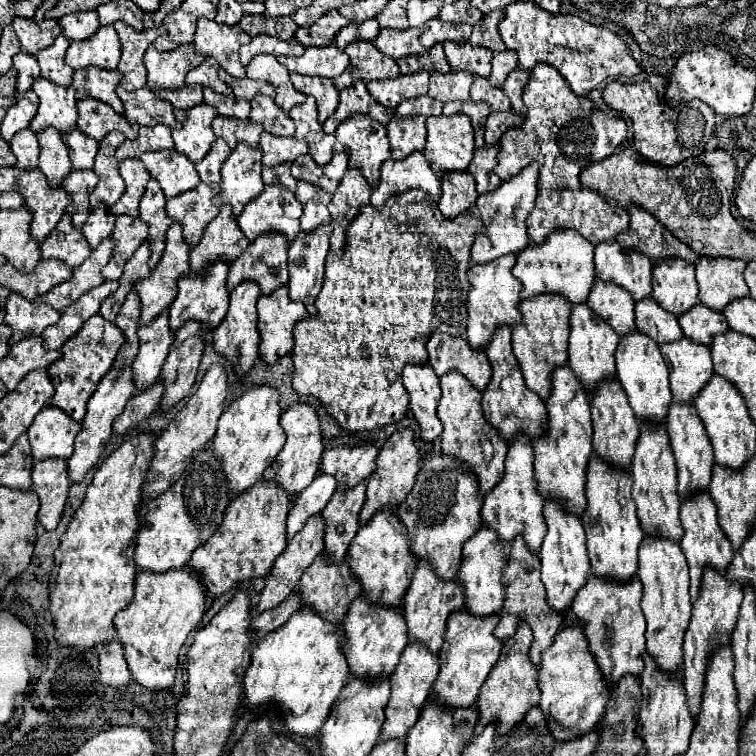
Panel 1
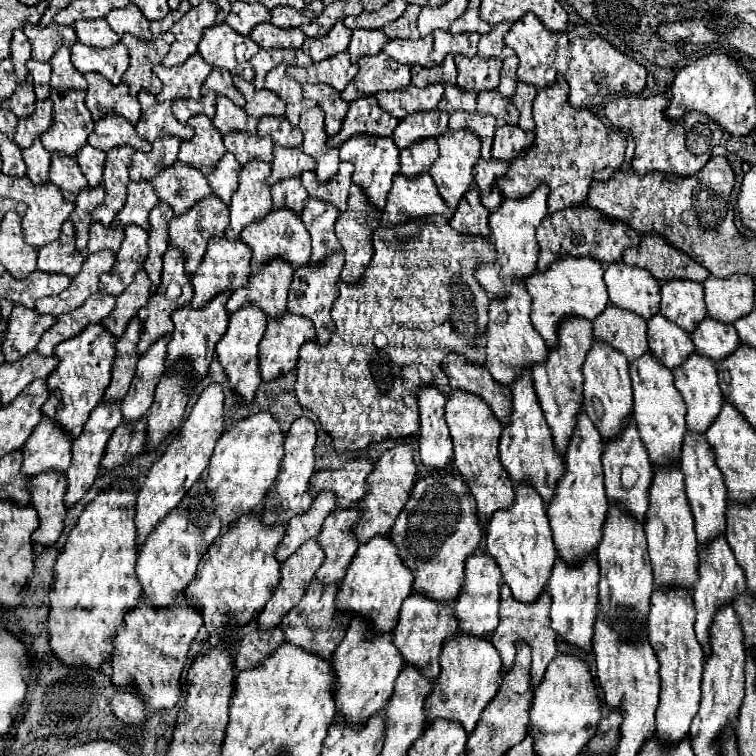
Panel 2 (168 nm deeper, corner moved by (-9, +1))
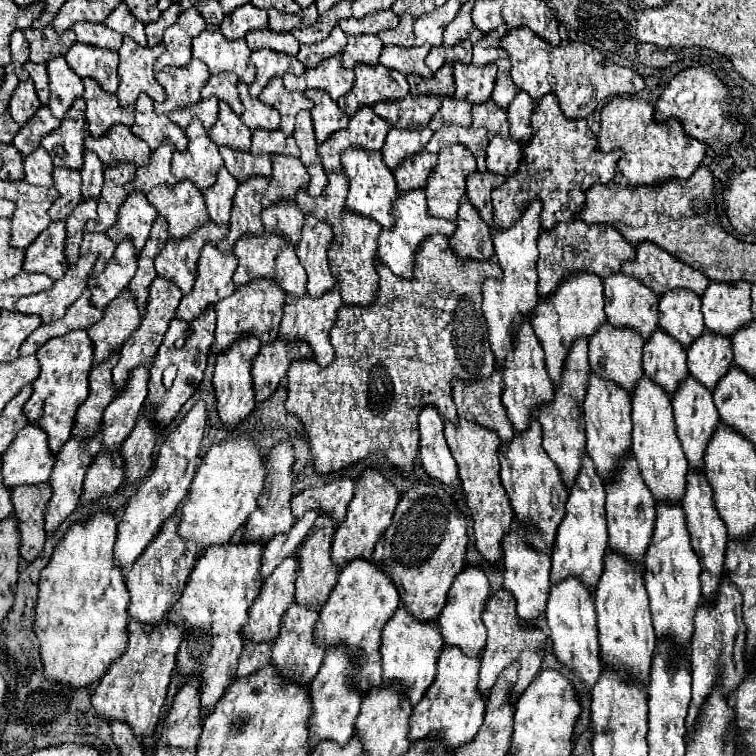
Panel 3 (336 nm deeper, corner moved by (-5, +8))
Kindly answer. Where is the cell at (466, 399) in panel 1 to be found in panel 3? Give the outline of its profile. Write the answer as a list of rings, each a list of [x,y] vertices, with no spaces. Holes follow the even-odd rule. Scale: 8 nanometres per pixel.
[[[444,420],[444,436],[458,464],[460,482],[466,494],[466,506],[474,520],[476,546],[486,560],[498,562],[502,558],[500,540],[512,526],[512,518],[514,518],[514,510],[510,506],[508,494],[500,482],[500,462],[496,454],[500,446],[500,438],[498,434],[492,434],[492,430],[484,430],[484,426],[472,426],[472,422],[460,422],[460,420],[458,424]]]

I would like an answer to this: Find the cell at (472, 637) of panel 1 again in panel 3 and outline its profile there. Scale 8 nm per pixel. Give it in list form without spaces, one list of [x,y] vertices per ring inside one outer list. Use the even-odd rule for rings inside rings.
[[[444,646],[438,658],[438,672],[424,698],[414,706],[410,716],[410,740],[426,738],[430,732],[440,734],[450,748],[470,742],[482,726],[486,700],[478,692],[480,656],[466,656],[456,646]]]

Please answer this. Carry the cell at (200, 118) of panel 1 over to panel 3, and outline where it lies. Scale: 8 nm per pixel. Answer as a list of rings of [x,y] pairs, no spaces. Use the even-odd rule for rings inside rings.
[[[198,118],[188,124],[186,136],[188,148],[184,152],[174,152],[172,174],[178,182],[192,180],[200,190],[204,190],[216,182],[216,174],[224,166],[224,162],[218,152],[218,146],[210,140]]]

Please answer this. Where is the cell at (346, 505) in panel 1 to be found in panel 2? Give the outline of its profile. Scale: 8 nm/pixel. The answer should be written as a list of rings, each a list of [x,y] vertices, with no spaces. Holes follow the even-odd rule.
[[[334,509],[326,517],[318,535],[318,545],[324,551],[324,561],[316,573],[316,579],[322,585],[340,583],[344,579],[346,569],[358,549],[358,541],[350,531],[358,517],[358,509]]]

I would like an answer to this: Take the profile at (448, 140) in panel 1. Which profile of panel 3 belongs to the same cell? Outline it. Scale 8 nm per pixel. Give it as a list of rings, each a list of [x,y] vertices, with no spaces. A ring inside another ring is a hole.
[[[448,146],[448,150],[440,150],[436,170],[432,170],[432,178],[428,178],[426,186],[426,198],[428,198],[428,212],[438,218],[456,220],[458,204],[464,196],[466,176],[476,170],[476,158],[466,146]]]

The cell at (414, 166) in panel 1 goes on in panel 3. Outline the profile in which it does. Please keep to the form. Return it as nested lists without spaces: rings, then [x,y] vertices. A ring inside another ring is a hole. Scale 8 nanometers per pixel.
[[[408,190],[404,194],[398,194],[398,198],[392,202],[392,214],[394,214],[394,226],[382,228],[378,238],[378,258],[400,278],[412,278],[412,266],[414,266],[414,252],[422,244],[424,238],[430,234],[442,232],[446,236],[452,236],[456,230],[454,222],[448,222],[446,218],[432,218],[428,214],[426,206],[426,194],[424,190]]]

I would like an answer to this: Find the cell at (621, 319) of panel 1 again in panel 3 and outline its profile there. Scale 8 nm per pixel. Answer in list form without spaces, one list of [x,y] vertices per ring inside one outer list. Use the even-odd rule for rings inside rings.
[[[604,322],[604,326],[600,330],[596,330],[596,334],[592,334],[590,342],[590,366],[596,374],[600,374],[606,380],[614,380],[618,382],[622,388],[626,388],[628,392],[634,390],[636,380],[642,376],[642,346],[644,340],[640,338],[640,334],[636,334],[636,330],[620,330],[616,326],[608,326],[608,322]]]

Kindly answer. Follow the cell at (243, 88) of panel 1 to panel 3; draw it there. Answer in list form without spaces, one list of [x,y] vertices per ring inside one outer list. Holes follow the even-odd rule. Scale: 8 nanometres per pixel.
[[[238,82],[238,94],[240,100],[244,104],[244,114],[240,116],[240,120],[248,126],[248,128],[266,128],[266,130],[276,130],[280,128],[280,114],[276,108],[268,108],[264,102],[260,102],[258,98],[252,98],[248,94],[248,84],[246,82]]]

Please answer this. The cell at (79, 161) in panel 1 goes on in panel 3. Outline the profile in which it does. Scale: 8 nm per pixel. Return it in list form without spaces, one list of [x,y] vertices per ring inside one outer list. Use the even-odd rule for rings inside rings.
[[[84,150],[84,166],[82,166],[82,196],[86,198],[98,198],[102,190],[104,180],[104,164],[92,150]]]

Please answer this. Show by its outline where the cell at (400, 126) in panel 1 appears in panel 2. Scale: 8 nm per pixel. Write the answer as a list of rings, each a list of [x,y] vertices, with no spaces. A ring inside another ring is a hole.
[[[420,141],[420,145],[412,145],[412,149],[400,151],[400,173],[410,179],[418,177],[426,173],[436,159],[438,159],[438,143]]]

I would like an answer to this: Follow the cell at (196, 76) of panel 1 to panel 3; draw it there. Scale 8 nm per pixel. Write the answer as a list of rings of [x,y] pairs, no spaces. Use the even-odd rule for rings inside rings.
[[[216,74],[216,76],[210,76],[208,82],[206,82],[204,88],[202,88],[202,98],[216,96],[218,100],[228,102],[230,108],[232,108],[236,114],[242,114],[242,112],[244,112],[244,106],[242,106],[240,98],[238,98],[236,84],[238,84],[236,74]]]

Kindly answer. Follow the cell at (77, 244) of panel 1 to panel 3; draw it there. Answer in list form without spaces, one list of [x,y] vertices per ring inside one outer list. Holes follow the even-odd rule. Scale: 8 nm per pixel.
[[[56,220],[44,232],[40,232],[38,238],[24,250],[26,252],[24,270],[48,274],[52,280],[62,278],[68,268],[64,242],[66,242],[66,226],[62,220]]]

